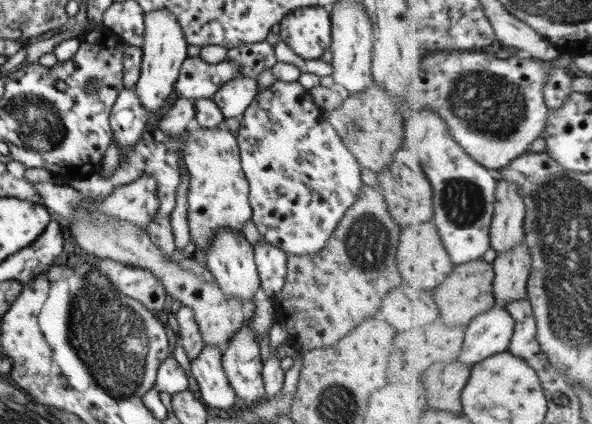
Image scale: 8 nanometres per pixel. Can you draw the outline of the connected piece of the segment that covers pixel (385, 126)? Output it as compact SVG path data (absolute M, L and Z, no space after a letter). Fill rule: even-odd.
M372 81L368 89L361 94L343 94L340 107L325 115L342 144L358 162L359 167L378 174L391 166L395 150L402 146L404 118L400 118L398 110L400 108L391 100L391 96L384 93L383 89Z

